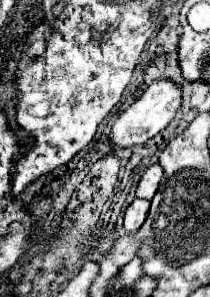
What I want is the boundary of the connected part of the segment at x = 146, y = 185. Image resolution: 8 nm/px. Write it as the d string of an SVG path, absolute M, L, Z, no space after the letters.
M153 164L145 170L145 174L141 176L139 180L139 186L137 186L137 198L145 198L145 200L151 200L159 188L159 182L163 178L163 168L159 164Z

